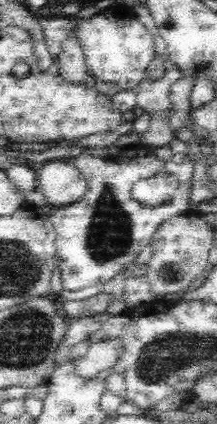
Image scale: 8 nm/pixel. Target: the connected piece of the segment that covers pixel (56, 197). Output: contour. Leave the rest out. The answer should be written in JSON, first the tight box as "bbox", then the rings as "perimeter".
{"bbox":[36,159,88,209],"perimeter":[[[62,159],[50,160],[36,167],[37,187],[47,199],[48,209],[63,208],[80,201],[88,191],[84,174]]]}

